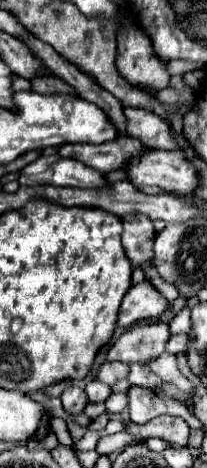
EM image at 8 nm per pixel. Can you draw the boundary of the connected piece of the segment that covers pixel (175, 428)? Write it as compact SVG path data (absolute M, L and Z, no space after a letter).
M160 415L144 425L128 423L128 431L142 435L146 439L158 437L158 439L164 439L164 441L176 445L176 447L186 447L188 435L190 435L190 427L186 425L186 421L182 417L172 417L172 415Z

